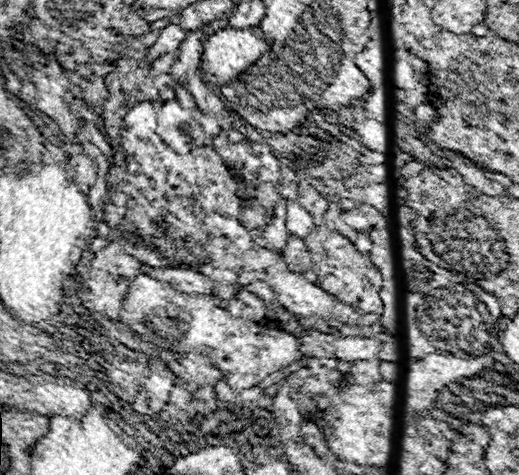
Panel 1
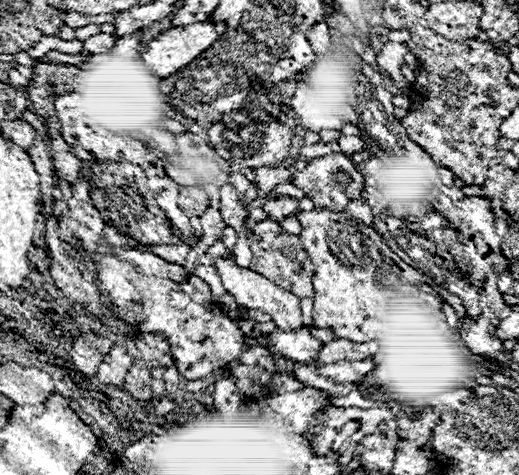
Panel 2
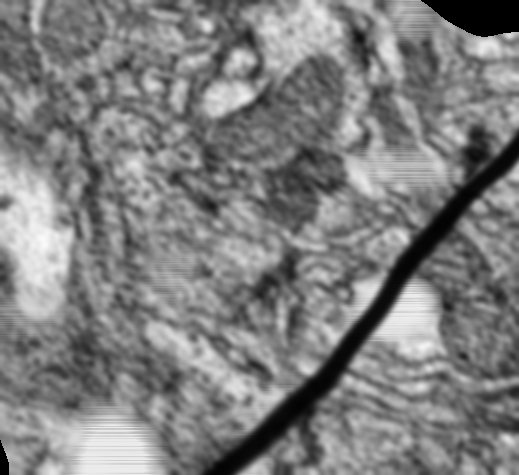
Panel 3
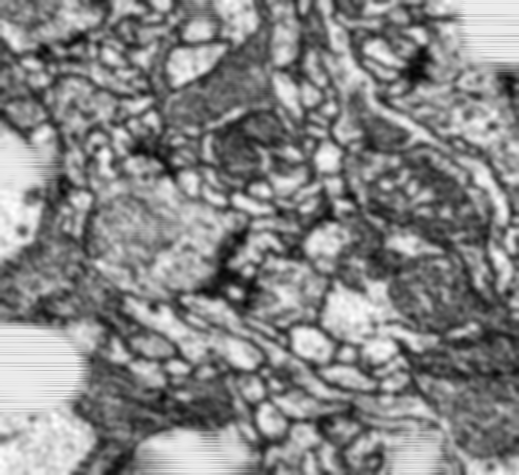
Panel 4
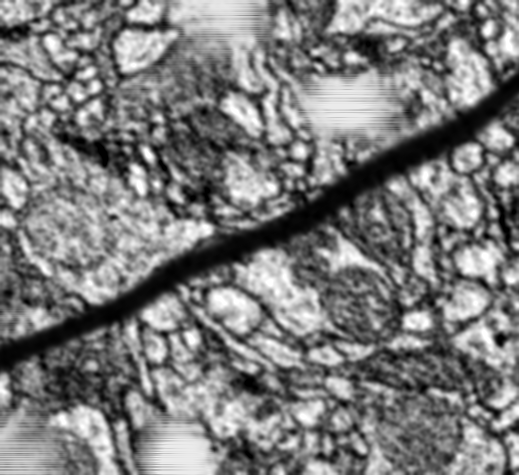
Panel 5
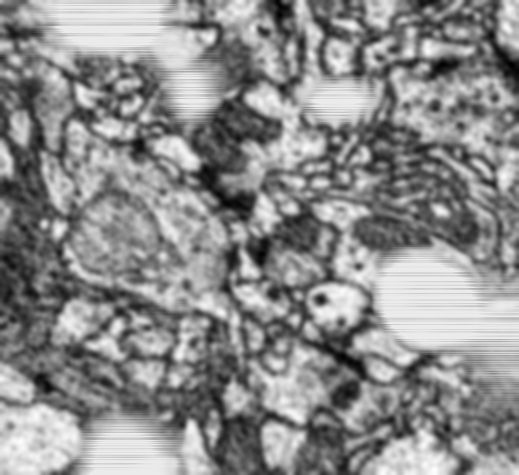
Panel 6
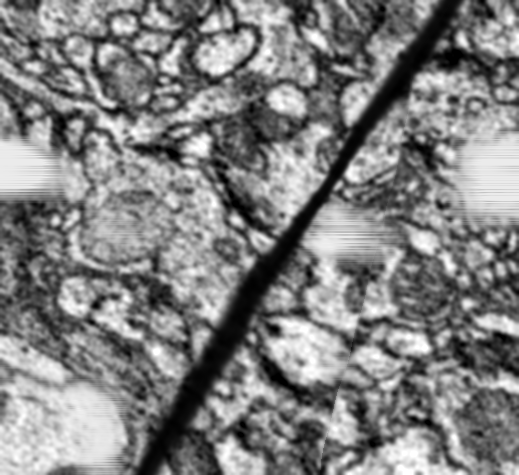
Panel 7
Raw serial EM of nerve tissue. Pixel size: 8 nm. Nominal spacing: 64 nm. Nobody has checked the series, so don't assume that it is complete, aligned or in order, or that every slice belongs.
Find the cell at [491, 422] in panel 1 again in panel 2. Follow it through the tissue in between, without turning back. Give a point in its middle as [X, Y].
[502, 449]

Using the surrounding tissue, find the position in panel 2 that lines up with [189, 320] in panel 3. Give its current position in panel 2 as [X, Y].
[155, 266]

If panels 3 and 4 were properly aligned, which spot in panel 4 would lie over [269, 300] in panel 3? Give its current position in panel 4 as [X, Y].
[226, 271]

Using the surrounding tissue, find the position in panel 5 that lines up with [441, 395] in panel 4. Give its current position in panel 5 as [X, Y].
[369, 408]

